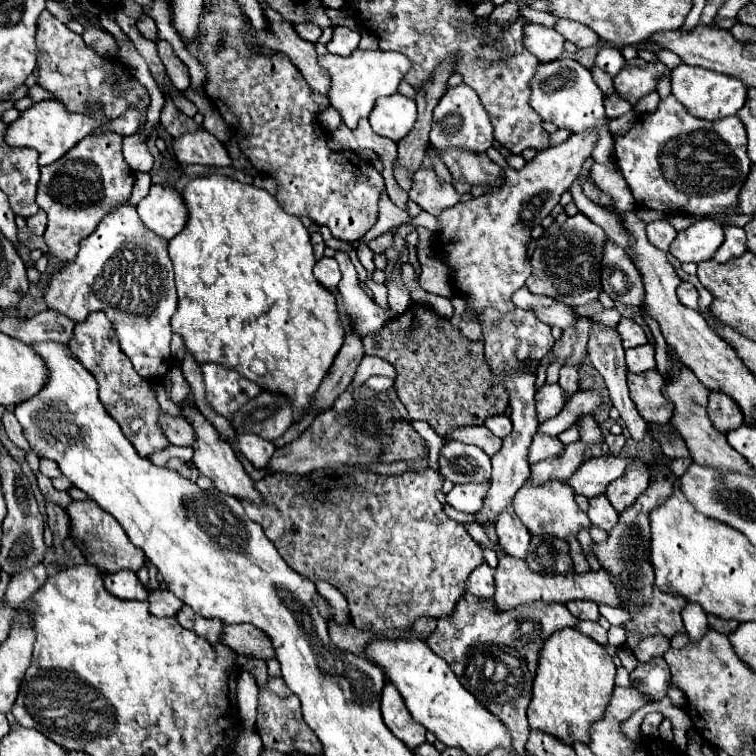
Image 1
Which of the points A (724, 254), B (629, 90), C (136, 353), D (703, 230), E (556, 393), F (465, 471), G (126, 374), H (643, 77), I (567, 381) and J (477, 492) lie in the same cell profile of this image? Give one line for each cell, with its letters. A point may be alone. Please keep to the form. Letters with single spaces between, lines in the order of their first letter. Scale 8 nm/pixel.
A
B H
C
D
E
F
G
I
J

